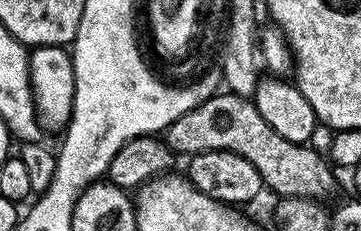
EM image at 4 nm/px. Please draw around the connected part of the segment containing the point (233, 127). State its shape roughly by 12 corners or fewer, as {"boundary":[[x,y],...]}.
{"boundary":[[217,91],[162,139],[242,155],[277,198],[328,199],[333,166],[282,139],[255,100]]}

